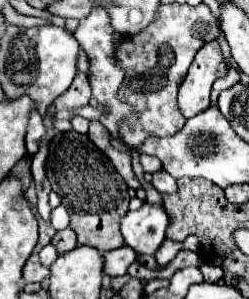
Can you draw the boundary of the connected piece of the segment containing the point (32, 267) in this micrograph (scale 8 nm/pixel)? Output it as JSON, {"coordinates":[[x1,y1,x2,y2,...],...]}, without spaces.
{"coordinates":[[32,253,30,259,26,261,24,269,22,269,22,279,24,279,26,283,30,283,30,281,42,281,44,277,48,277,48,273,50,273,50,269,40,263,38,253]]}

